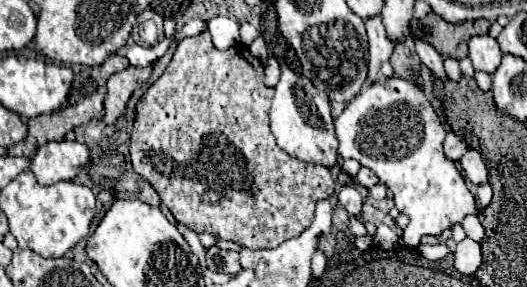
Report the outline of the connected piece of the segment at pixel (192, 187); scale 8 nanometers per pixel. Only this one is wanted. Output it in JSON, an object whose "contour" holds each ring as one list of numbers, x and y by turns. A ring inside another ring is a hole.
{"contour":[[202,31,196,37,188,37,182,39,172,55,172,61,168,63,166,71,150,85,150,89,140,97,138,105,136,105,136,121,132,127,132,139,130,139,130,159,132,159,132,167,134,171,144,177,160,195,162,203,170,209,170,213,174,215,174,219,186,227,190,227,196,233,210,233,214,237,220,239,228,239,238,243,240,247,248,247,248,249,272,249,276,245,280,245,282,241,286,241,288,237,296,237,296,233,302,233,308,227,308,221,312,221,312,213,316,207,316,201,320,199,328,199,334,193,334,181,332,175,326,167,322,165,312,165,312,163,304,163,300,159,290,157,288,153,284,153,278,145,276,139,270,131,270,121,268,121,268,109,272,103,272,95,274,89,266,87,264,83,264,67,262,63,250,55,250,51,246,47,230,47,226,51,218,51,212,45,210,33]]}

